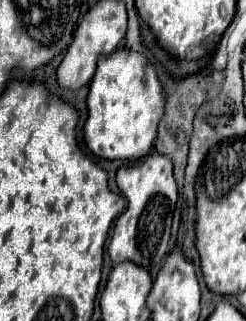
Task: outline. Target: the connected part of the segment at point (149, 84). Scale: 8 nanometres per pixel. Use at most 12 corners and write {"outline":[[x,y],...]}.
{"outline":[[143,53],[97,61],[85,141],[101,159],[151,153],[165,91]]}

